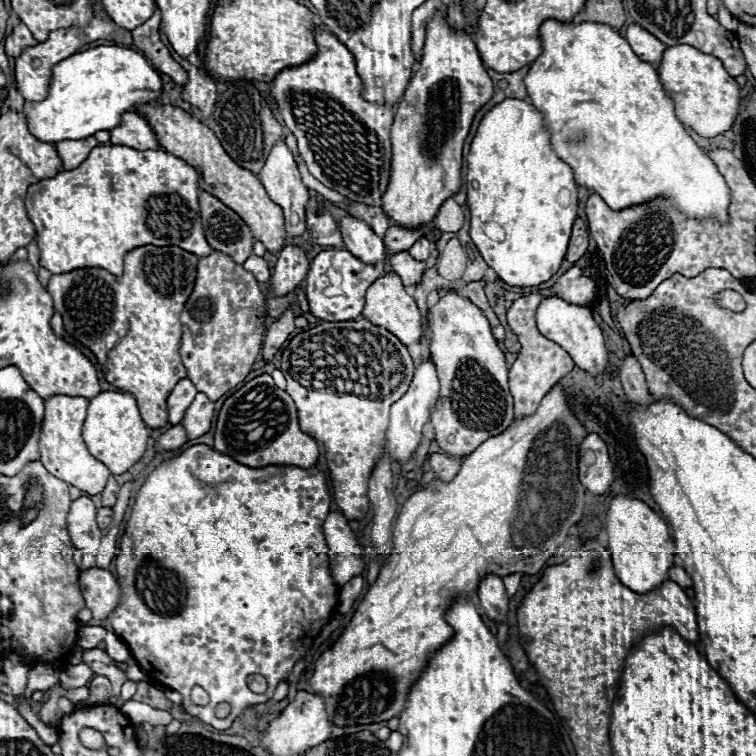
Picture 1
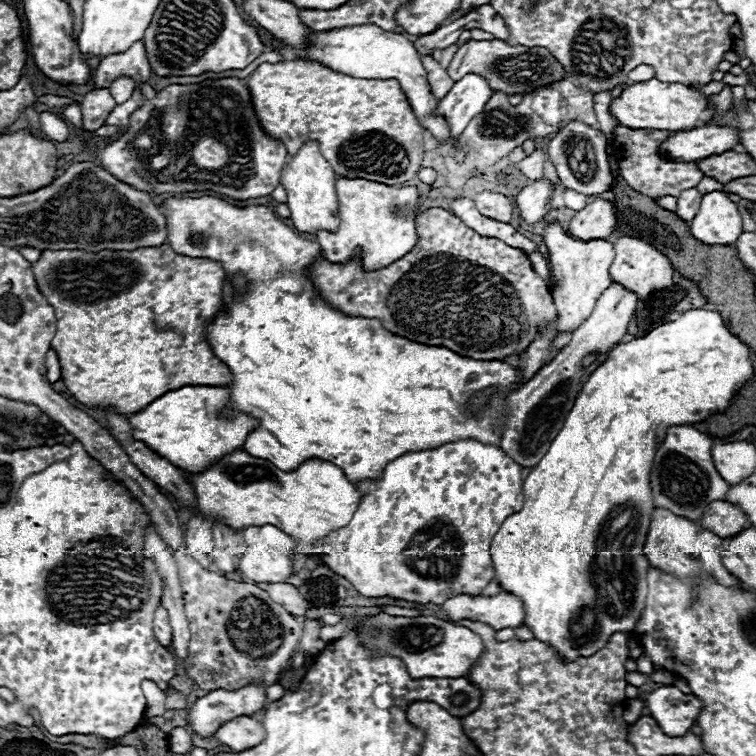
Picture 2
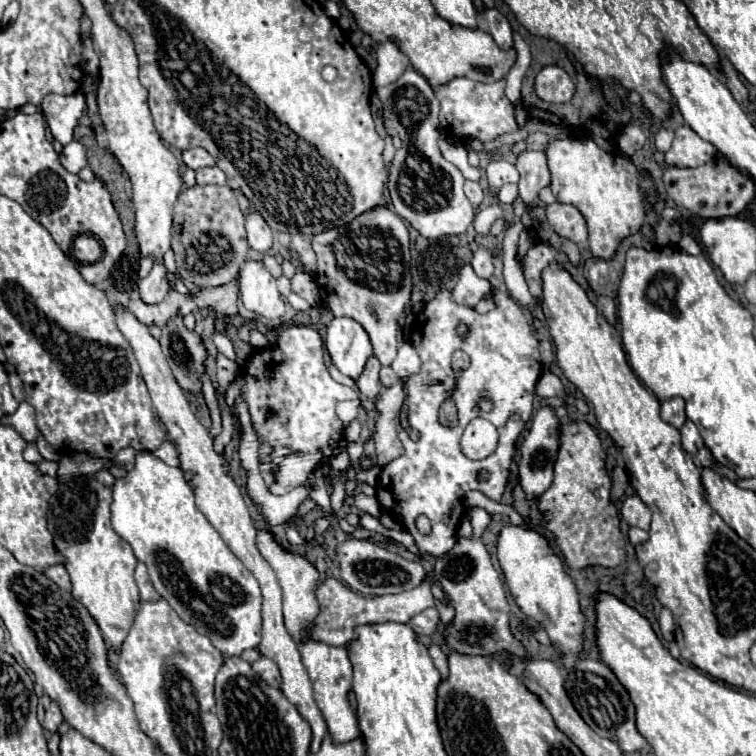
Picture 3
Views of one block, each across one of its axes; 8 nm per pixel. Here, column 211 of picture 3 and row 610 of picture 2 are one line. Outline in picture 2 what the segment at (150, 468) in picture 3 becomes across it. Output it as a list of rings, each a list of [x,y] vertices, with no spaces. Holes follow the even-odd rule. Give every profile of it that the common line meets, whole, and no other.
[[[696,308],[696,310],[688,310],[686,314],[682,314],[676,322],[668,322],[664,326],[654,328],[650,334],[646,334],[644,338],[634,338],[626,344],[618,344],[608,352],[608,358],[588,376],[588,380],[584,382],[574,408],[568,412],[562,430],[558,432],[556,440],[550,444],[548,452],[544,454],[544,458],[530,470],[530,474],[524,478],[522,484],[522,492],[524,492],[524,508],[512,516],[508,516],[504,520],[504,524],[500,526],[500,530],[494,534],[492,542],[490,542],[490,552],[492,552],[492,564],[494,564],[494,580],[500,584],[502,592],[514,594],[522,600],[524,604],[524,626],[530,628],[530,632],[534,634],[536,640],[550,644],[556,654],[564,660],[564,662],[572,662],[580,656],[592,656],[596,650],[600,650],[608,636],[612,632],[632,632],[634,624],[640,616],[640,610],[644,608],[644,598],[648,592],[648,580],[646,580],[646,572],[648,572],[648,558],[644,556],[644,542],[646,542],[646,534],[648,534],[648,526],[650,526],[650,512],[654,510],[652,504],[652,494],[650,494],[650,484],[648,484],[648,474],[650,474],[650,464],[654,460],[656,448],[658,444],[664,440],[666,428],[668,426],[680,426],[680,424],[696,424],[702,418],[714,414],[714,412],[722,412],[730,398],[734,396],[734,392],[748,380],[752,378],[754,370],[752,364],[748,360],[748,346],[742,344],[730,330],[728,326],[722,322],[722,316],[714,310],[704,310],[704,308]],[[582,612],[590,614],[594,618],[594,626],[582,626]]]

